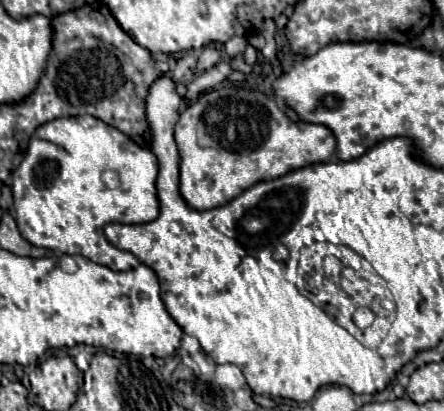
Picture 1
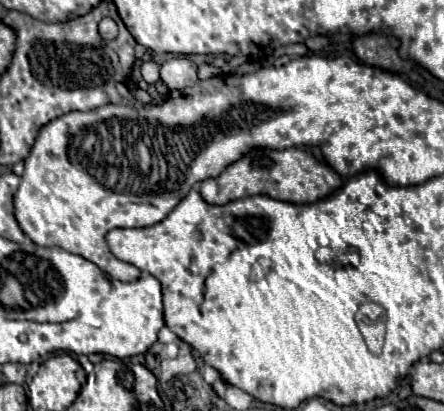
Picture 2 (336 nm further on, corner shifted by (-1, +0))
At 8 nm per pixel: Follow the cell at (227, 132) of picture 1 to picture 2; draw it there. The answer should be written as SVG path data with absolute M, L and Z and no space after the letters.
M288 147L282 151L268 149L252 149L240 161L228 165L222 175L214 179L202 181L200 193L204 201L212 205L226 205L228 201L252 197L252 195L268 195L286 203L314 203L334 193L344 185L342 177L328 165L316 161L310 153L300 147Z

